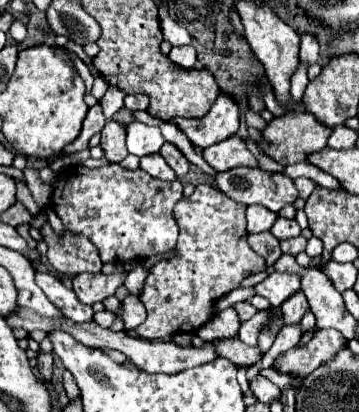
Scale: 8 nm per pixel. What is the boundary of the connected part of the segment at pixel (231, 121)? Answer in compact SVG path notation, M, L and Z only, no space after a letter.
M219 95L207 115L199 119L173 119L175 125L191 139L195 147L209 147L227 137L235 135L239 129L239 105L229 95Z

